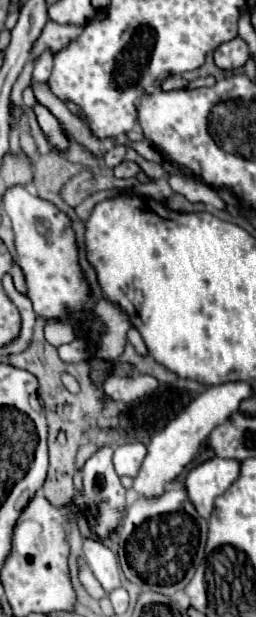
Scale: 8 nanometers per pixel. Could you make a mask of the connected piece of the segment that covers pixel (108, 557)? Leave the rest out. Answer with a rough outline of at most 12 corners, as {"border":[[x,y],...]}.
{"border":[[84,541],[84,559],[106,593],[120,587],[114,553]]}

